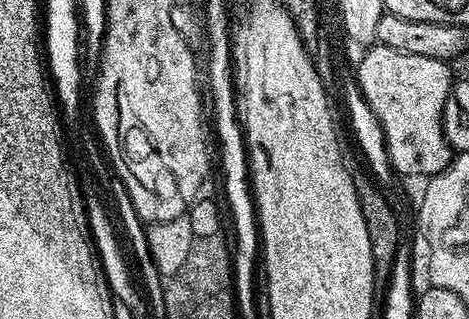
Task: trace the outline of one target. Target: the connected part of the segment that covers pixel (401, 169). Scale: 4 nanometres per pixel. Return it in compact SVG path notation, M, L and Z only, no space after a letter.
M378 42L372 43L364 52L367 53L359 60L357 85L362 99L366 101L383 128L391 167L403 178L406 178L405 176L430 178L445 171L453 159L453 149L443 133L443 111L453 83L453 75L451 76L450 70L447 69L448 61L425 58L421 54L401 54L401 50L393 50Z

